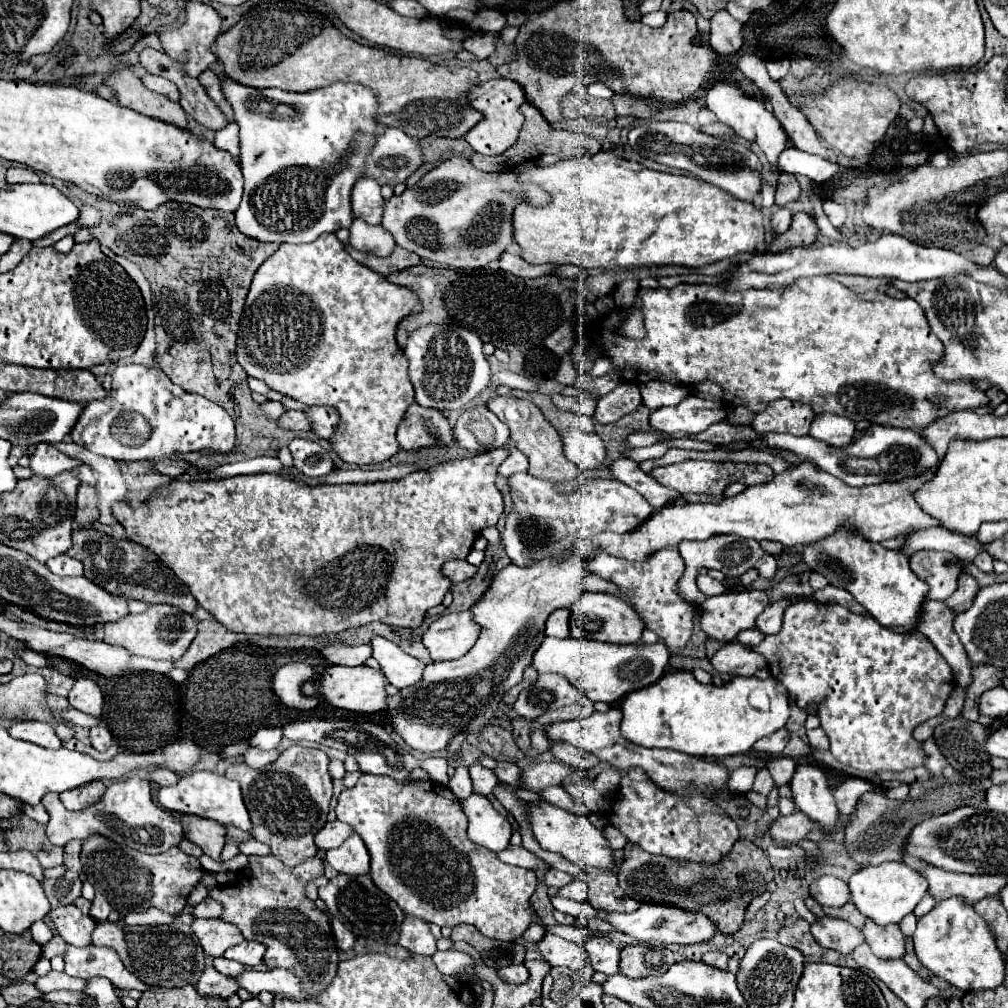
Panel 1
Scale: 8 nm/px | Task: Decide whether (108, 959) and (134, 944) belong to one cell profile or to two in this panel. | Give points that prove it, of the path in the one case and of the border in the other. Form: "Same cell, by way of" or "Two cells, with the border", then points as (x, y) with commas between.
Two cells, with the border (91, 944), (115, 949), (123, 965), (143, 983), (150, 986)

